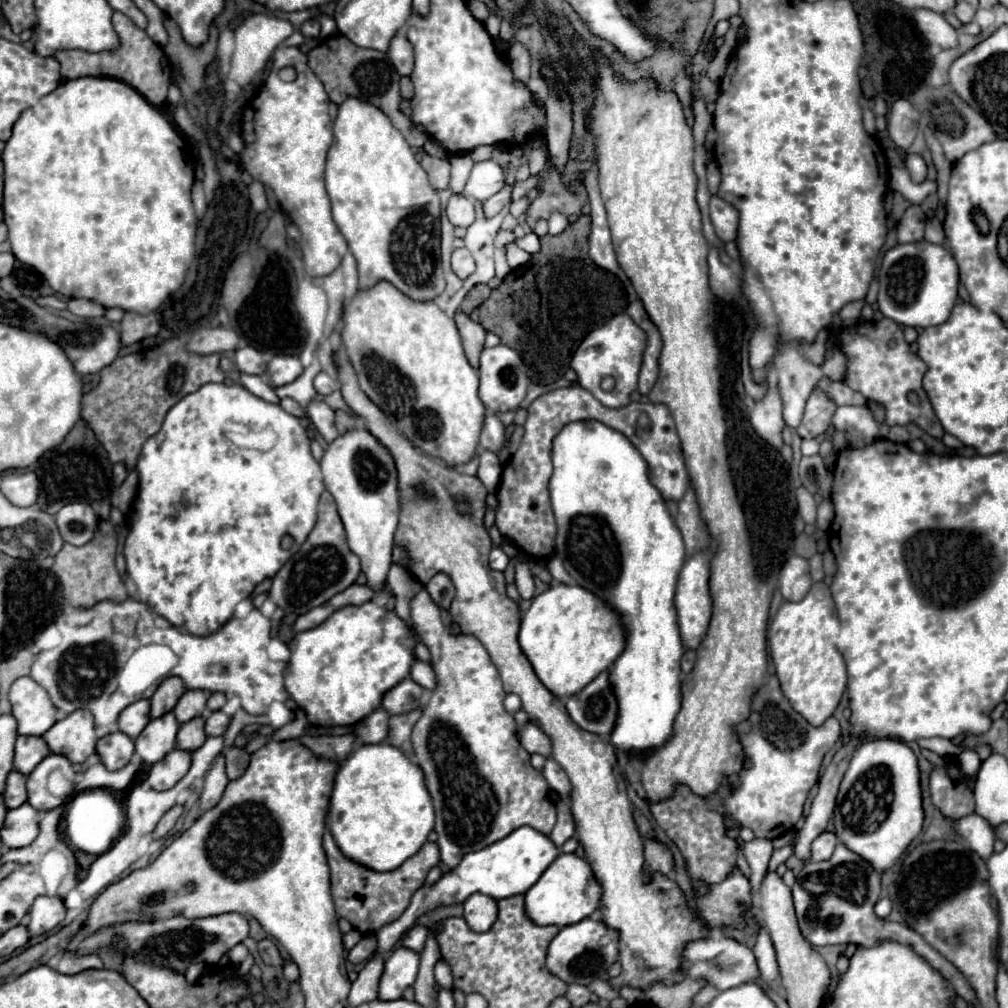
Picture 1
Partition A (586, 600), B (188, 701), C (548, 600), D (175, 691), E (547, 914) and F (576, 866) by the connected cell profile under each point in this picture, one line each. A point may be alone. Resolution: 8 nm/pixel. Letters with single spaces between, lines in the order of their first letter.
A C
B
D
E F

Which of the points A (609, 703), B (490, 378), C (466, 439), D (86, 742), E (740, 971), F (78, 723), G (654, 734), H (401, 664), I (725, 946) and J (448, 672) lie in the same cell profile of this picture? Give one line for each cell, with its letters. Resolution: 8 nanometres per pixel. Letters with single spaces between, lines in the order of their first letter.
A
B
C
D F
E I
G
H
J

